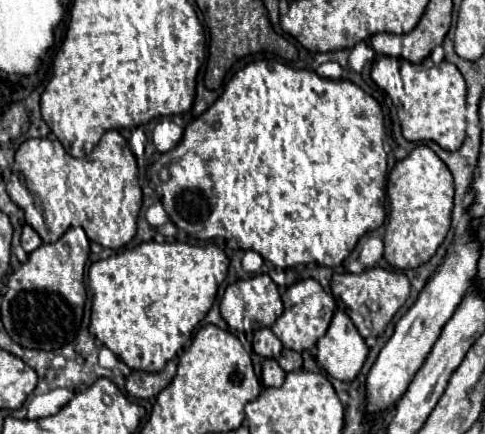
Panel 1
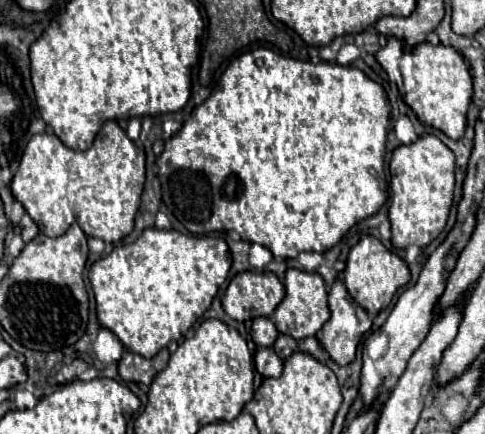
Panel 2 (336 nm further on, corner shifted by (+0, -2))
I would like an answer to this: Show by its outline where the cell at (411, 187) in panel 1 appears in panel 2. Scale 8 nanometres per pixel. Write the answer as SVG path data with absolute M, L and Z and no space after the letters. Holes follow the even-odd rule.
M422 135L410 145L400 145L394 149L389 163L390 170L390 207L388 219L391 224L391 242L396 249L406 249L410 245L426 247L432 243L442 229L446 227L448 213L452 207L455 189L455 156L438 137L434 135Z

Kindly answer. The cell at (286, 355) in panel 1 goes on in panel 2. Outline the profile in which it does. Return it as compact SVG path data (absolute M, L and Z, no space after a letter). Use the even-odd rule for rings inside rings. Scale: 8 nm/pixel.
M280 335L280 337L276 339L276 343L274 343L274 351L276 351L276 355L278 355L280 359L288 359L296 349L298 349L298 345L296 345L296 339L294 339L294 337L284 337L284 335Z

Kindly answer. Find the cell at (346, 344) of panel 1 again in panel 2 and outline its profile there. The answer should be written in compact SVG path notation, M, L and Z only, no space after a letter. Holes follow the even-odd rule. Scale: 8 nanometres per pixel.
M342 279L334 281L328 297L332 315L324 323L320 341L338 365L348 365L356 355L358 343L370 331L372 321L360 305L350 301L352 297Z

